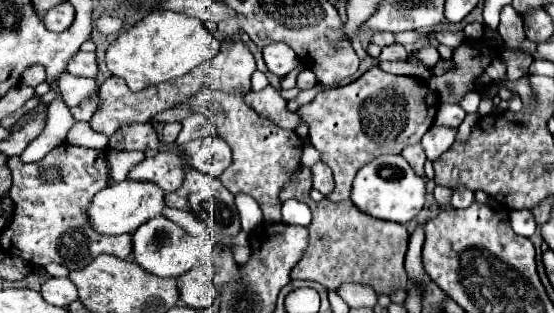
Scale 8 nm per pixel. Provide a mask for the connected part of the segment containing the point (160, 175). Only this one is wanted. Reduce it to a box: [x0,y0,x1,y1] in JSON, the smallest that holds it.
[129,152,191,192]

